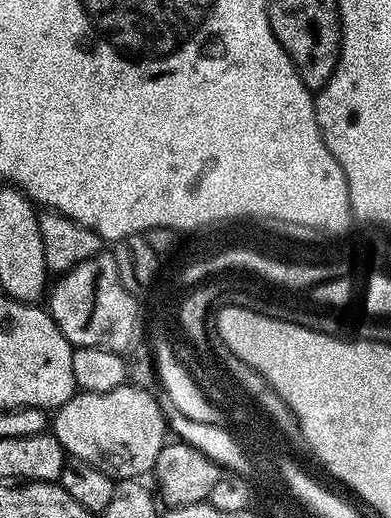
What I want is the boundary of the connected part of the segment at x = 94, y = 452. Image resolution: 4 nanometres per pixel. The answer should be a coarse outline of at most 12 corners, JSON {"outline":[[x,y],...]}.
{"outline":[[130,384],[54,411],[70,457],[110,478],[154,471],[160,399]]}

